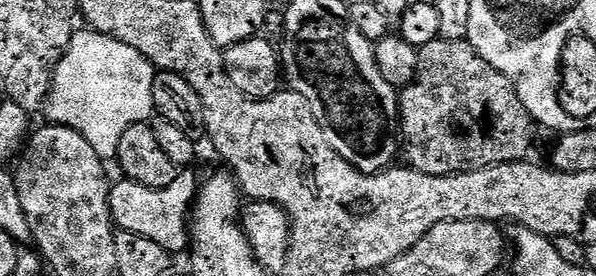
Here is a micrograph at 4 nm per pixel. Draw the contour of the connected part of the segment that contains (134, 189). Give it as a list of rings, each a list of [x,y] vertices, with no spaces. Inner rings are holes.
[[[190,169],[179,170],[176,181],[168,185],[168,189],[148,189],[136,181],[125,177],[119,178],[119,183],[115,182],[110,188],[110,209],[113,224],[117,230],[136,233],[139,237],[148,237],[148,241],[156,241],[156,245],[164,245],[170,254],[178,257],[181,256],[182,250],[189,248],[192,243],[192,208],[194,200],[198,197],[200,179],[194,176],[195,172]]]

